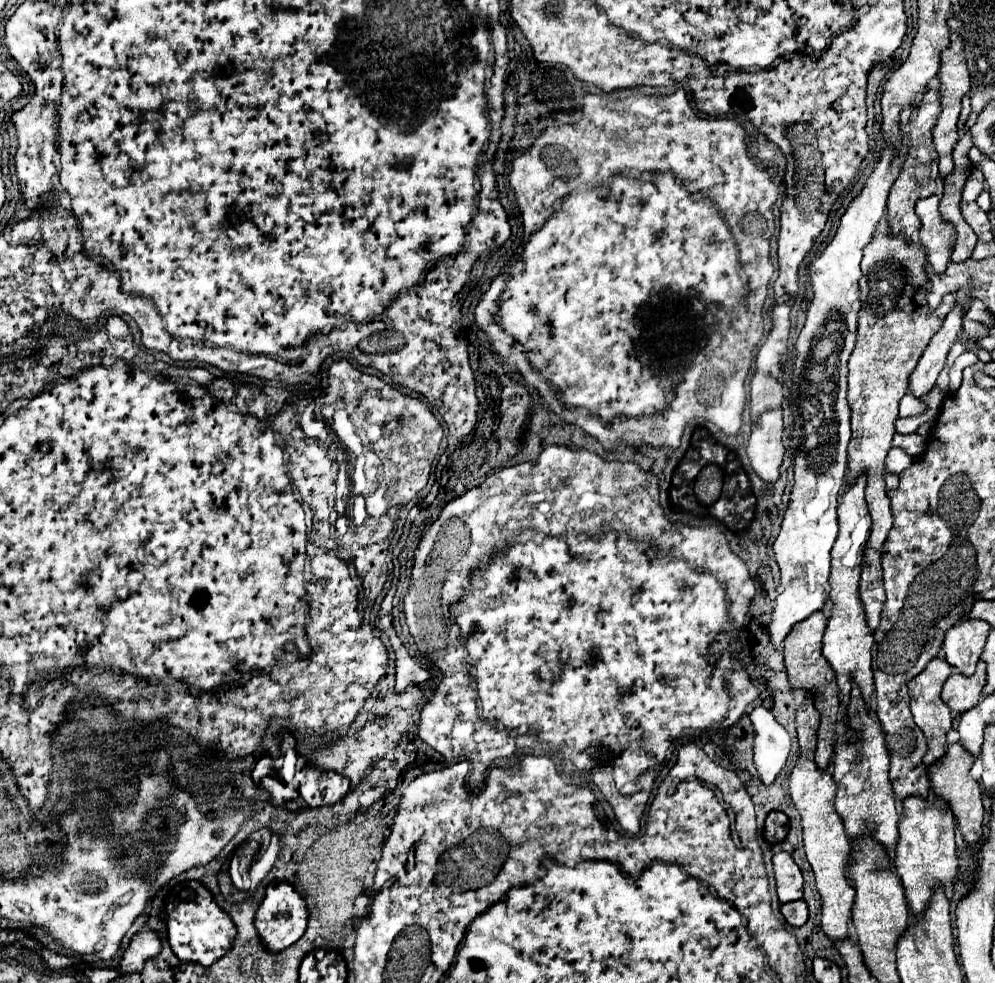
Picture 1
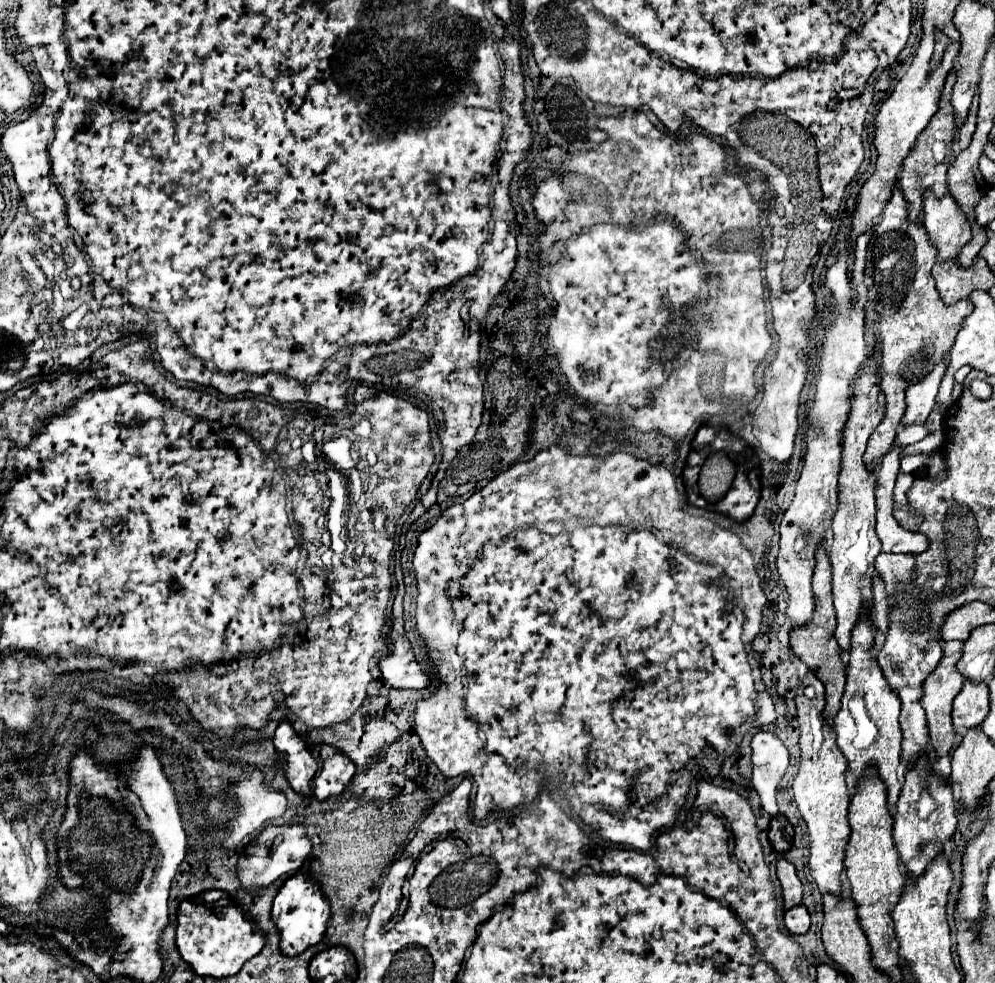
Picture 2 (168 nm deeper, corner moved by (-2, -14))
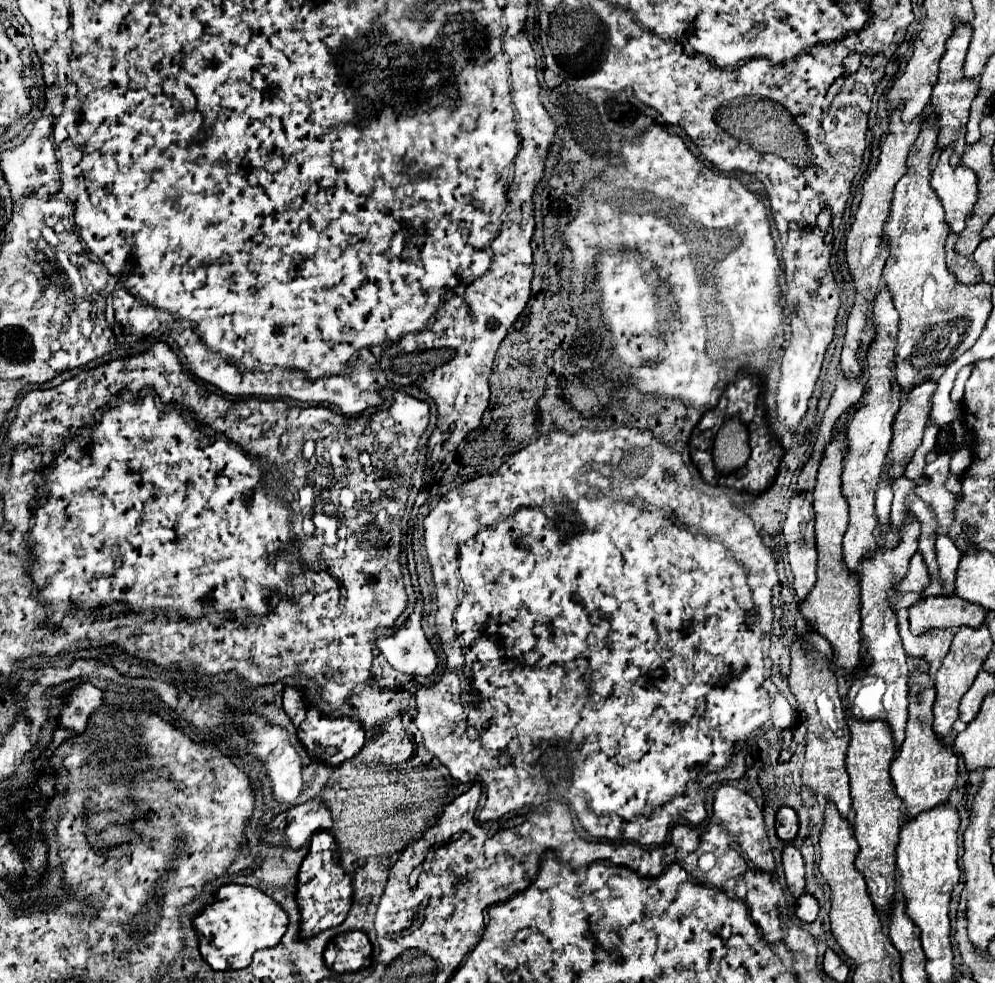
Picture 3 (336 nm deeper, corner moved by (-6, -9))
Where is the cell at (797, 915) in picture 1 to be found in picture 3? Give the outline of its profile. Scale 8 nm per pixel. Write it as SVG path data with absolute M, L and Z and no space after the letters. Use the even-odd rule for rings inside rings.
M803 893L803 895L797 899L795 915L797 915L801 921L811 923L811 921L815 921L817 913L819 913L819 903L817 903L817 899L815 899L813 895L809 895L809 893Z

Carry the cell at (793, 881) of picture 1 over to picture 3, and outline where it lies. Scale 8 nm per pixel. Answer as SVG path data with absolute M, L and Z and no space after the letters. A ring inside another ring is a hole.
M787 843L783 849L783 869L789 891L797 899L805 891L805 861L793 843Z

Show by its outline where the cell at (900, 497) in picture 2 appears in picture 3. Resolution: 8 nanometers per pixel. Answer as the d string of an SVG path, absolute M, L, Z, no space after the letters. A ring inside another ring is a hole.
M943 457L943 471L935 471L931 483L917 485L917 487L915 487L917 495L919 495L925 503L929 503L931 509L935 511L935 515L937 515L937 519L939 519L939 529L937 529L939 535L947 535L947 533L949 533L949 529L951 529L951 525L953 525L955 511L957 511L957 509L955 509L955 503L957 503L955 495L945 489L945 479L947 479L947 473L949 473L947 467L949 467L949 463L947 463L945 457Z

